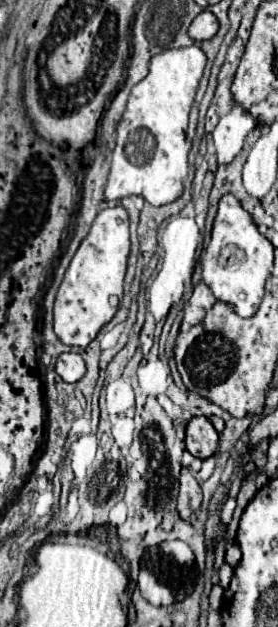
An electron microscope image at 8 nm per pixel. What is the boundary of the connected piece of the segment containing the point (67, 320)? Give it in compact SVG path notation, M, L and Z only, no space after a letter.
M117 205L103 209L89 235L81 241L55 299L55 333L71 347L87 347L99 329L113 319L123 297L123 277L129 257L129 215Z

